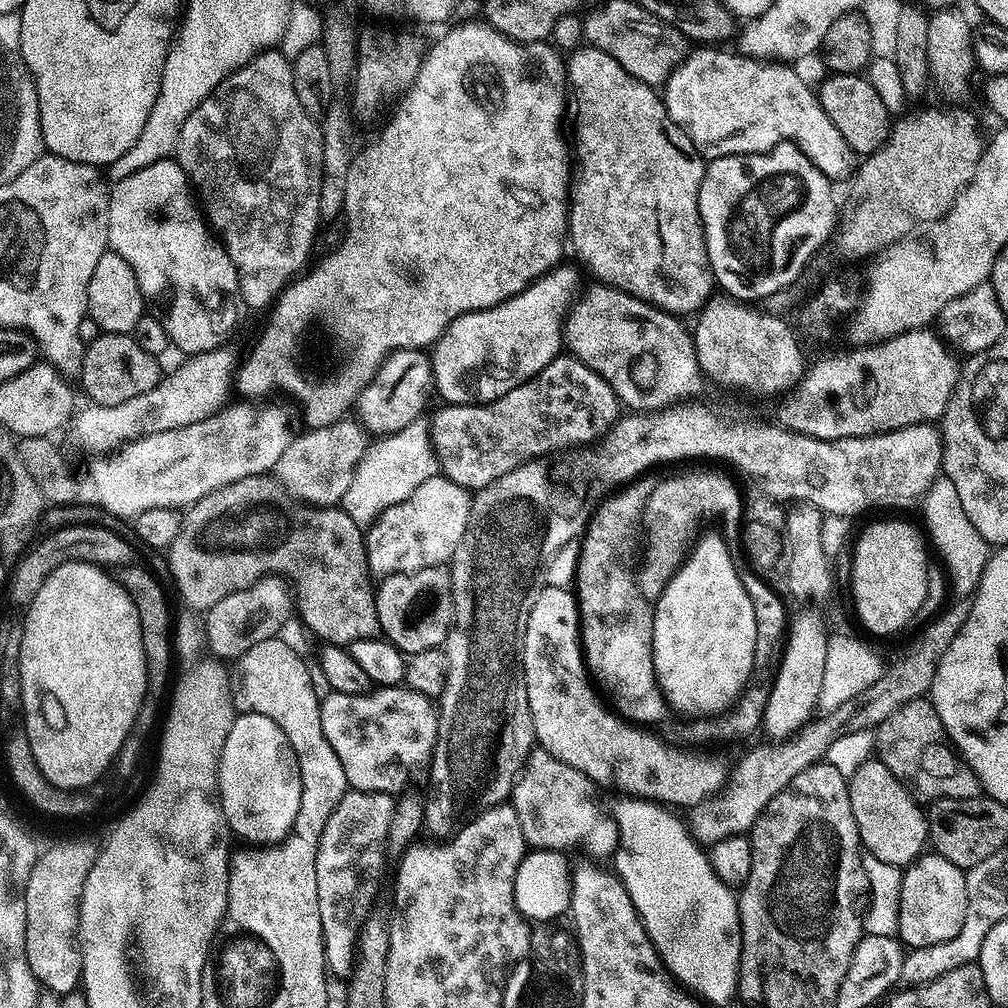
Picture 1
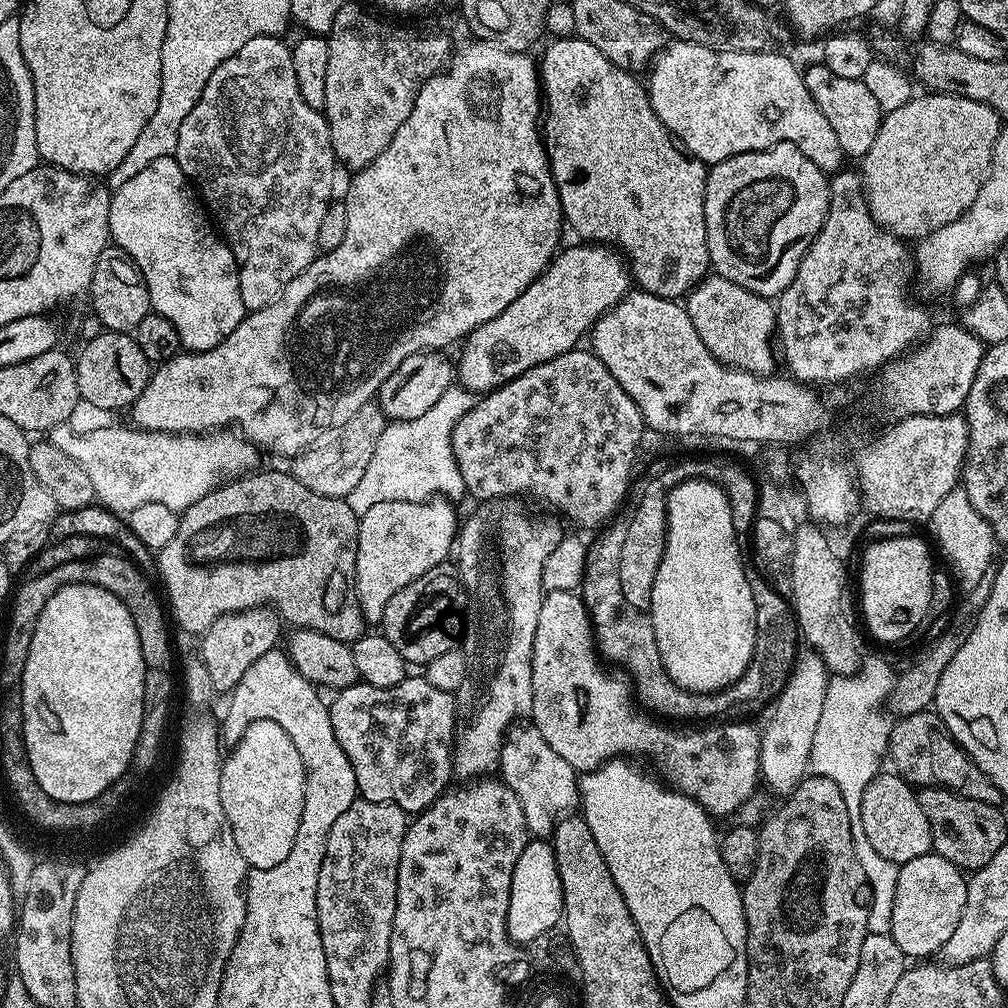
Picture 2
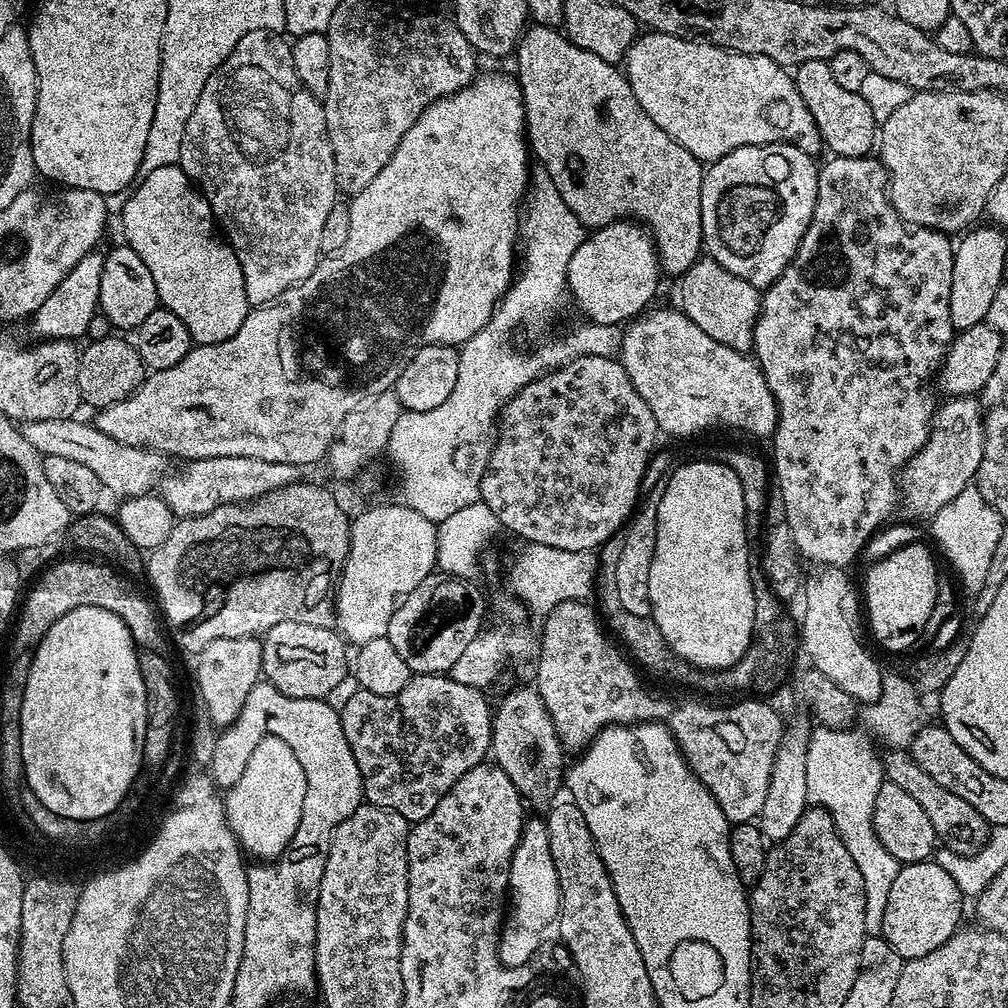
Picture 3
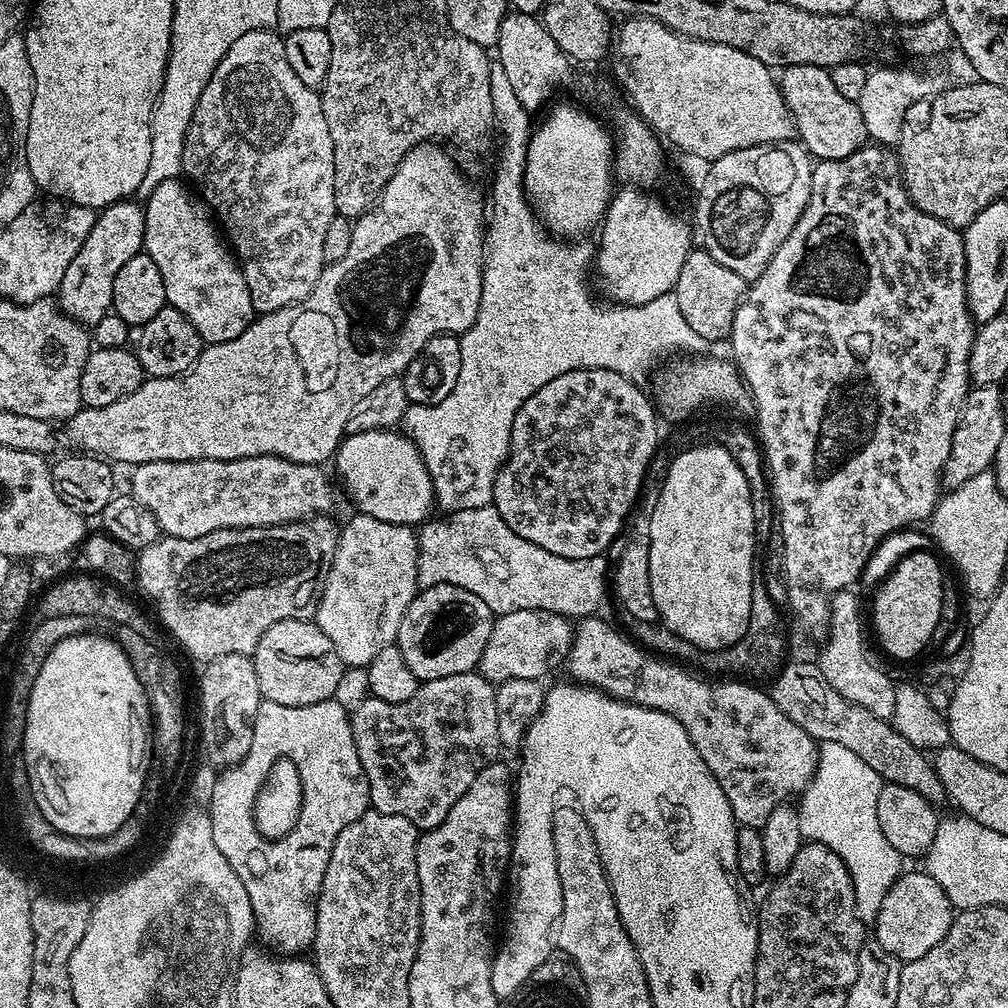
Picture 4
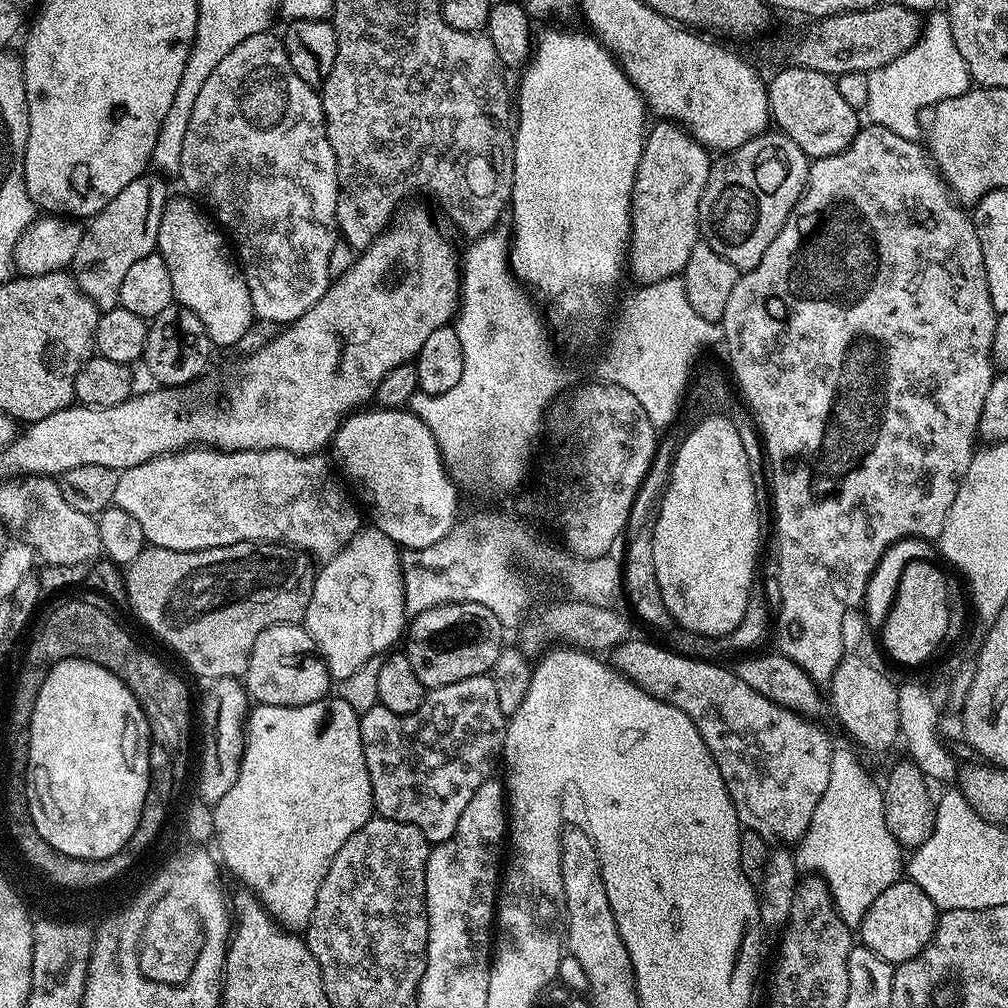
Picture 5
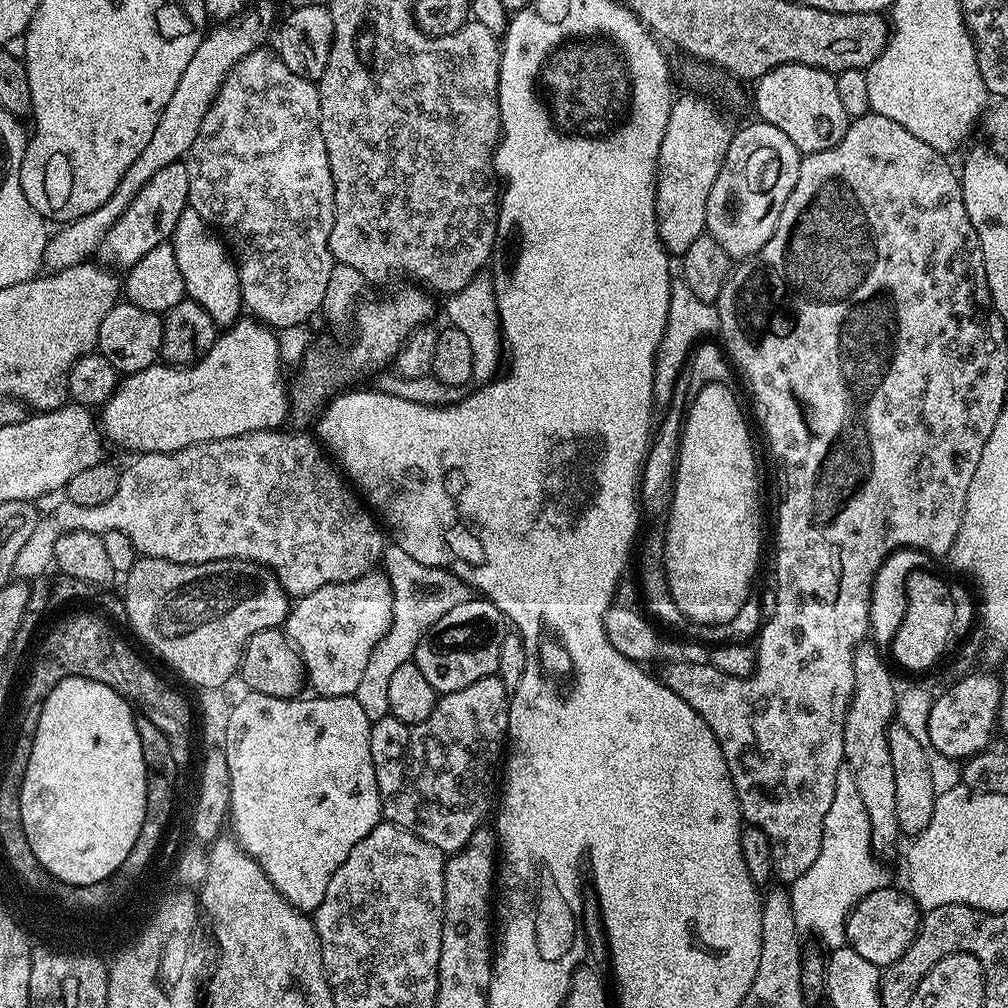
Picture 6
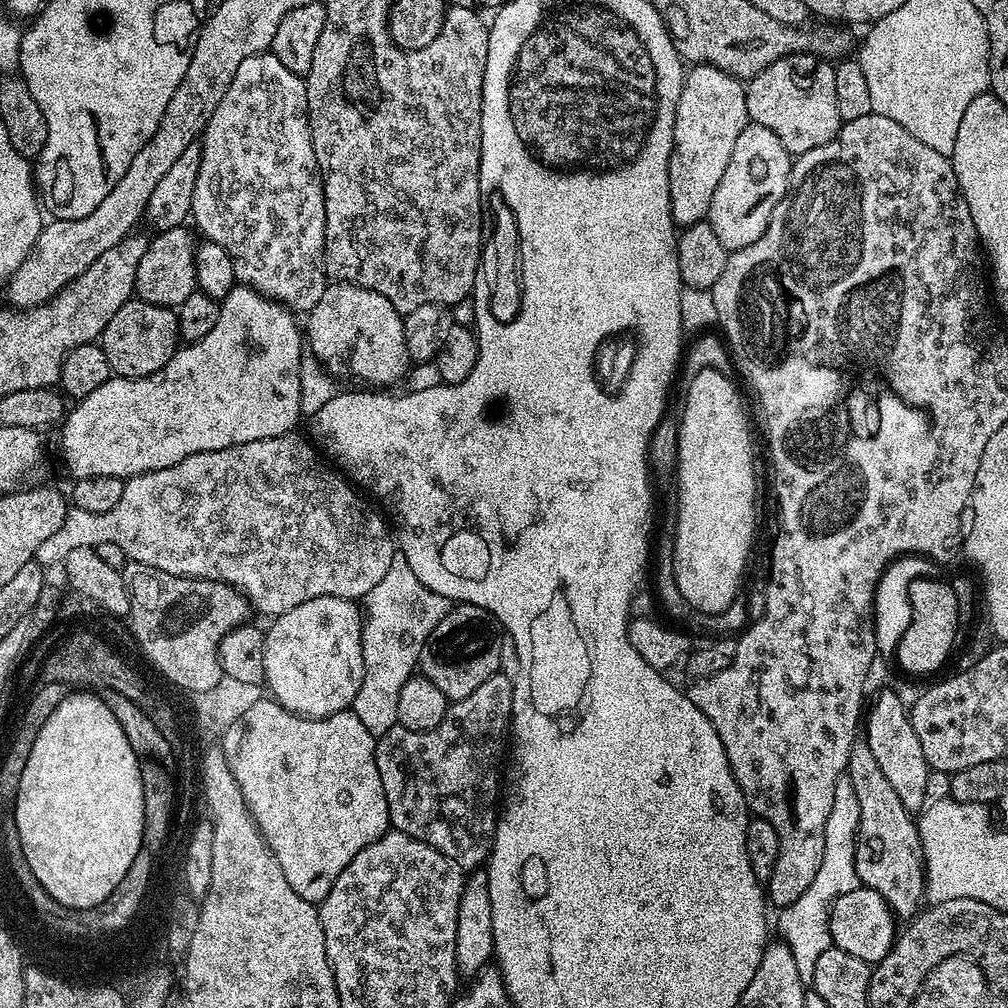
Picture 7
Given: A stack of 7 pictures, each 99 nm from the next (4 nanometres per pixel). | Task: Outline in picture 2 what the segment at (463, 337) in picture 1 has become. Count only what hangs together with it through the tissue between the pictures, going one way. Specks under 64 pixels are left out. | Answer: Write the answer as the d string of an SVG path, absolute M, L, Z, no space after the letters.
M576 242L573 248L566 248L557 251L552 263L502 314L468 333L460 361L454 364L459 387L487 394L518 379L526 370L573 351L592 325L628 295L630 269L617 249L591 242Z

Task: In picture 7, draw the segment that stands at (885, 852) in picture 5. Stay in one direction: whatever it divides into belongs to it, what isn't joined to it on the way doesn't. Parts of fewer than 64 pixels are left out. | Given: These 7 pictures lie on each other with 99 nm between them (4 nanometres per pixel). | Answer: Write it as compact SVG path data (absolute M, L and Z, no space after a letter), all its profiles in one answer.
M842 775L838 778L838 786L834 786L834 803L830 805L830 818L826 818L826 850L822 850L822 866L818 866L818 874L814 874L814 882L810 882L809 888L797 899L797 901L792 902L790 906L779 909L778 915L780 917L775 917L774 928L780 931L779 939L786 945L790 946L790 954L794 954L794 963L798 966L798 978L802 978L802 982L805 986L811 985L812 979L814 978L814 965L818 963L818 958L822 954L826 954L826 950L833 947L832 935L830 934L830 926L828 925L828 915L832 909L832 904L841 896L846 894L850 890L861 887L860 879L856 873L856 863L854 862L854 854L856 853L856 835L858 834L858 822L860 821L860 807L858 806L858 794L854 794L854 786L850 782L848 775Z

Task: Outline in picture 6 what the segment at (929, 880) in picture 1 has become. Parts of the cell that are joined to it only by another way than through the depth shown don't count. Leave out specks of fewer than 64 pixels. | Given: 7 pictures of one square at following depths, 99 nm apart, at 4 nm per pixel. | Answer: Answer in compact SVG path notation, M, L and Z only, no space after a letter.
M895 886L879 888L874 890L874 894L866 894L866 898L853 906L846 922L844 939L847 947L858 950L866 962L874 962L883 970L906 954L910 942L914 942L916 932L920 929L921 919L921 909L917 908L916 901L907 891L899 892Z

